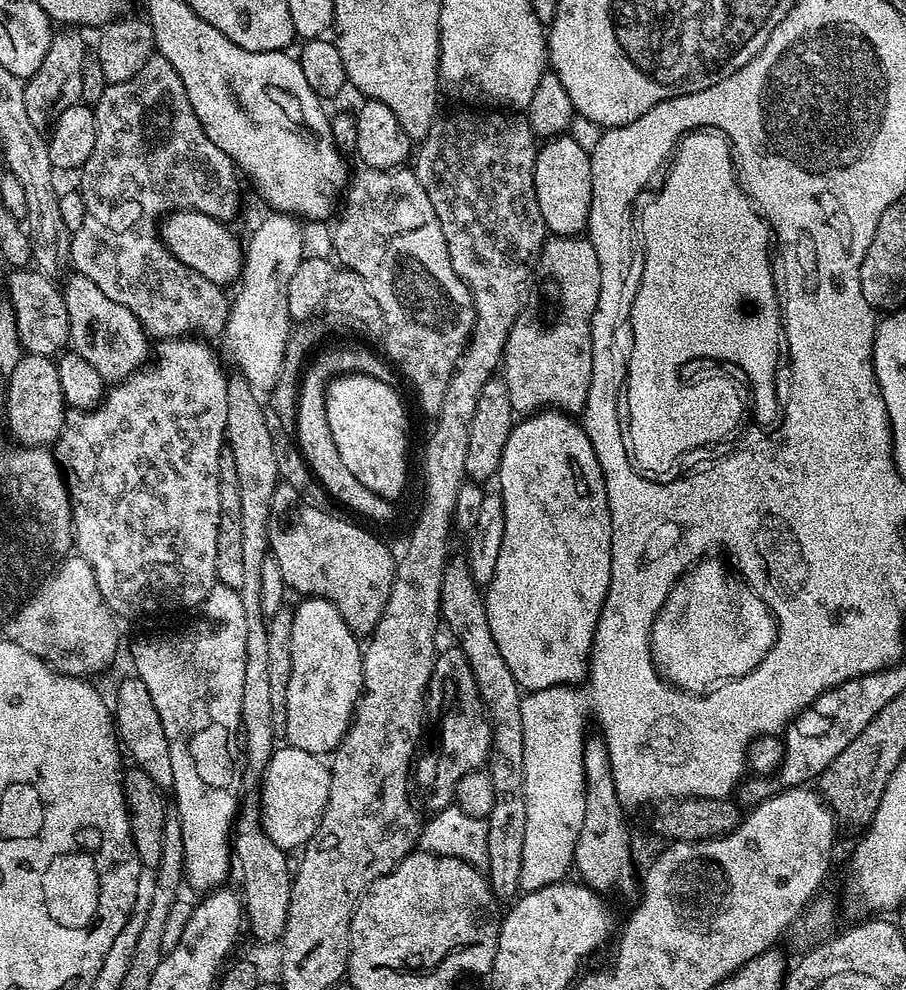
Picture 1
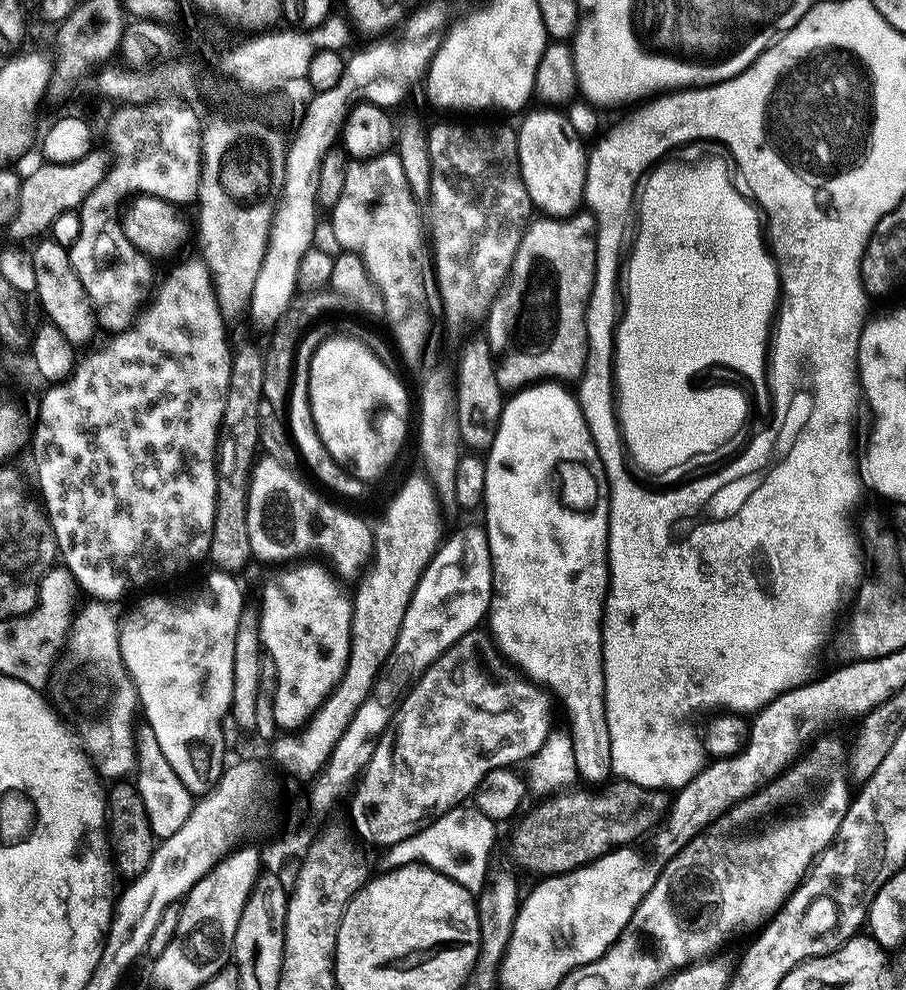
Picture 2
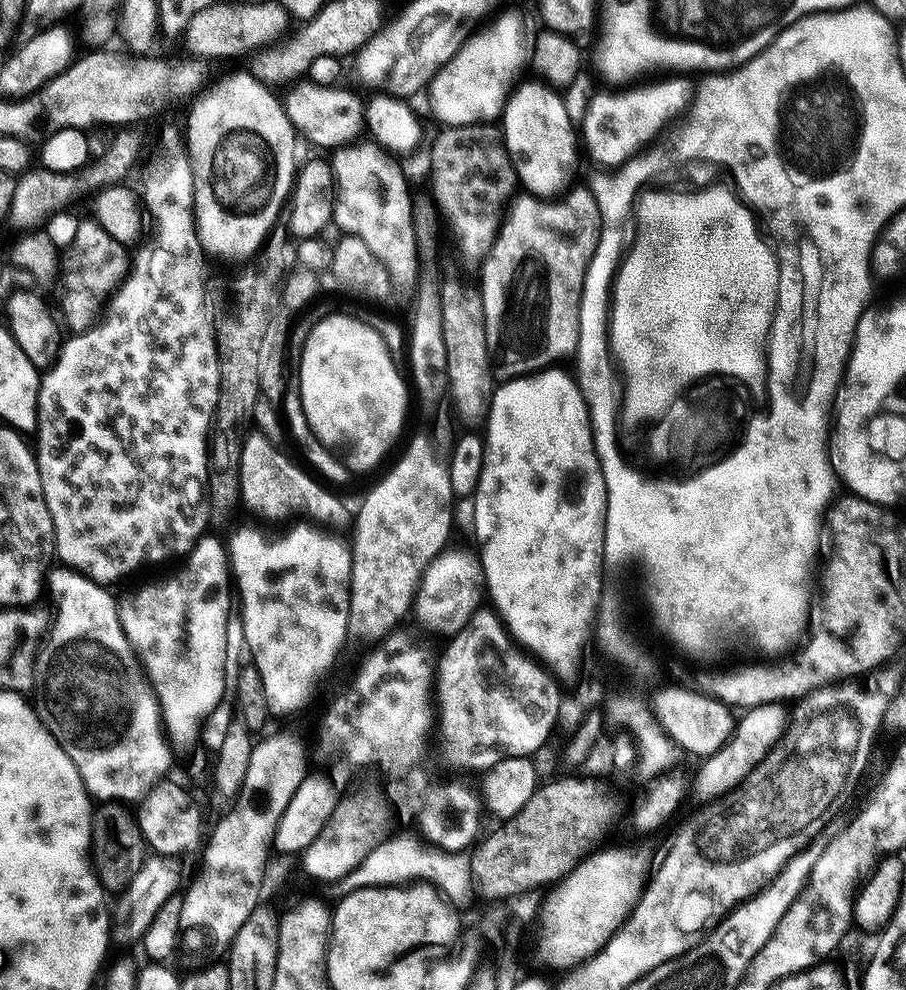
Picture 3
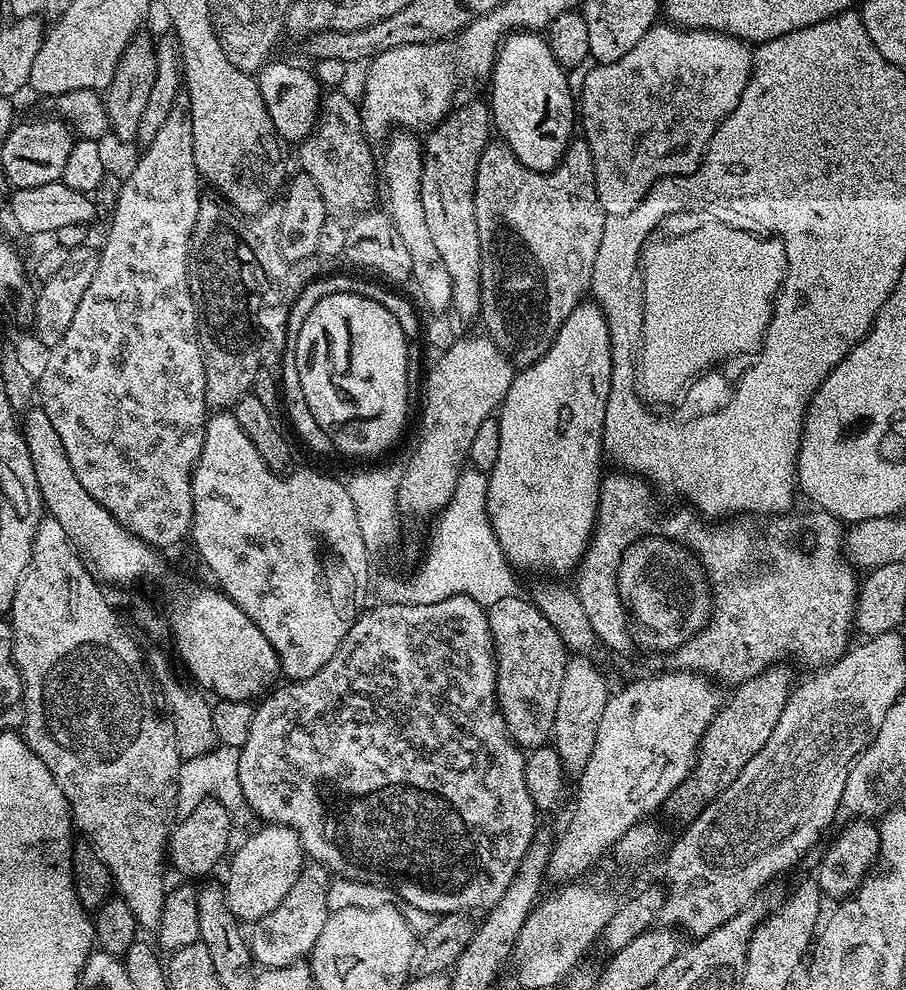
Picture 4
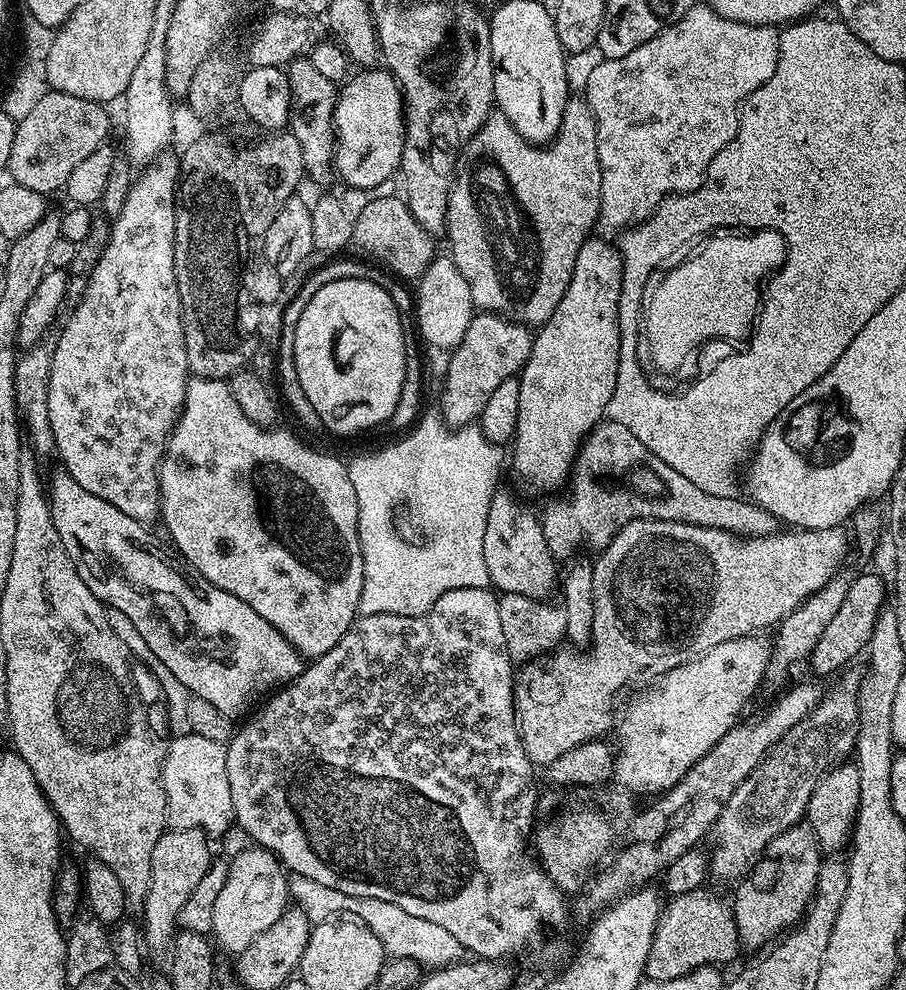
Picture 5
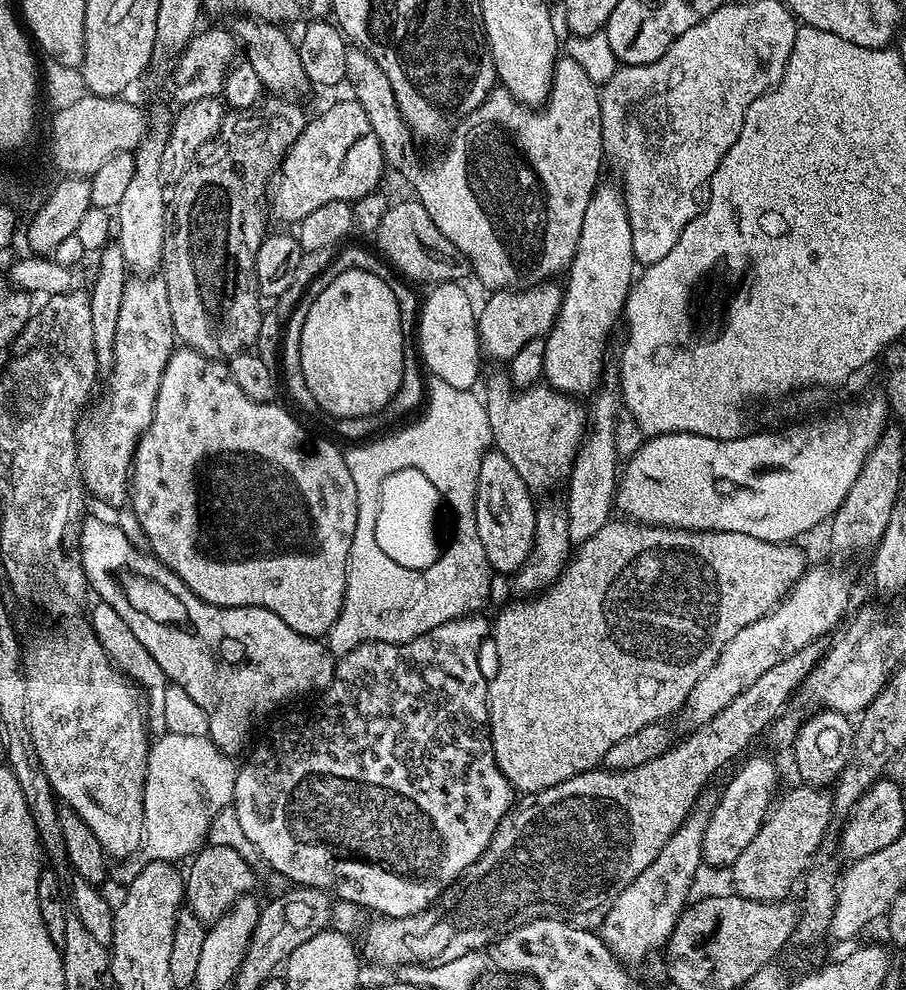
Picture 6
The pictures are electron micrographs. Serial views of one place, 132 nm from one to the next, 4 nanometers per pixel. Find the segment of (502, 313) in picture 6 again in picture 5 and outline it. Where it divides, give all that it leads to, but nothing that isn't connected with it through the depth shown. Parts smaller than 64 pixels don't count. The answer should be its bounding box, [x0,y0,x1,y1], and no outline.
[440,312,534,426]

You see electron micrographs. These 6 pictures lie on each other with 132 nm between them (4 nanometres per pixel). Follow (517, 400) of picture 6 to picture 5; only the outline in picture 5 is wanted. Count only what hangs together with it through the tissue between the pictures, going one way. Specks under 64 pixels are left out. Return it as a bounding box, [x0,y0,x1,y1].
[538,419,778,558]

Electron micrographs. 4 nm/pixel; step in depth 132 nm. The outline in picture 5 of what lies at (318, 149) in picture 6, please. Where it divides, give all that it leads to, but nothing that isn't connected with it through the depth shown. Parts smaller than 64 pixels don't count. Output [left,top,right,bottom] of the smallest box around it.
[334,66,406,188]

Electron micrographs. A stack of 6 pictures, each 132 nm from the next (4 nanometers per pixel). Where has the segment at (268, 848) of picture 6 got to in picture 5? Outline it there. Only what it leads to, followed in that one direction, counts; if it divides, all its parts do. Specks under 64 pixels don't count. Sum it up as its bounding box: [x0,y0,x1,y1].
[225,588,538,957]

